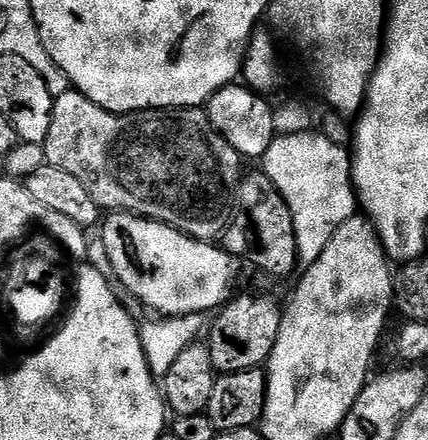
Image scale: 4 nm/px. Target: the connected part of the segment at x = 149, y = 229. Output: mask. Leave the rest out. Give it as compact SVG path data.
M109 212L103 218L98 235L102 243L106 243L112 277L120 280L119 288L124 288L134 300L141 301L146 308L153 309L156 312L153 314L160 317L185 317L191 313L208 315L219 310L233 296L232 288L236 285L236 276L239 275L242 265L219 244L196 241L161 221L151 221L133 213Z

